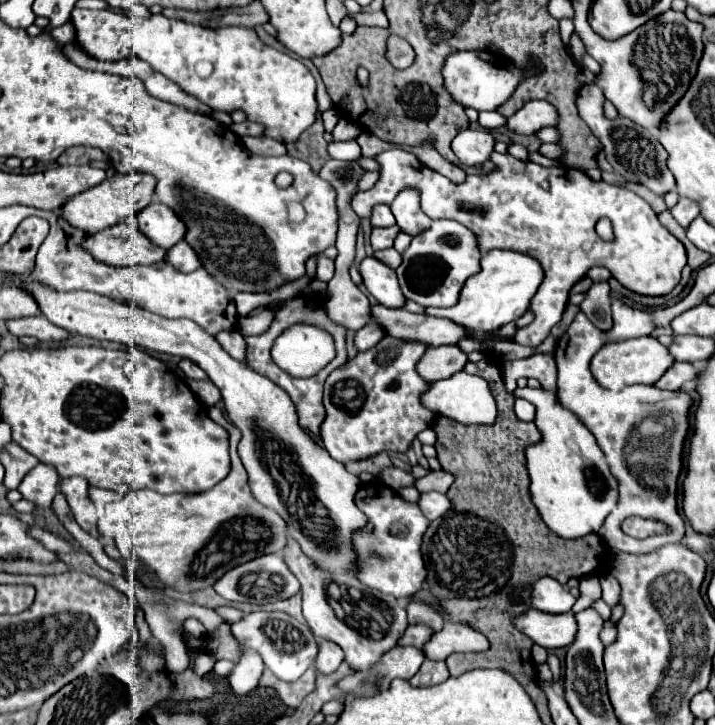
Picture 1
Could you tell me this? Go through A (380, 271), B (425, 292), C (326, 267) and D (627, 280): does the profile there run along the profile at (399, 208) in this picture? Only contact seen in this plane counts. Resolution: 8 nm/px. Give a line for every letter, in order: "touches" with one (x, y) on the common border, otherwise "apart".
A: apart
B: touches (423, 230)
C: apart
D: touches (420, 199)

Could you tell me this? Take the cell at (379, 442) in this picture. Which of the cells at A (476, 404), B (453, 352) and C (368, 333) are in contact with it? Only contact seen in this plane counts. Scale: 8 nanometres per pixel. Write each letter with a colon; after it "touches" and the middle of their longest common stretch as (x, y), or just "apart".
A: touches (422, 403)
B: touches (416, 369)
C: touches (373, 346)

